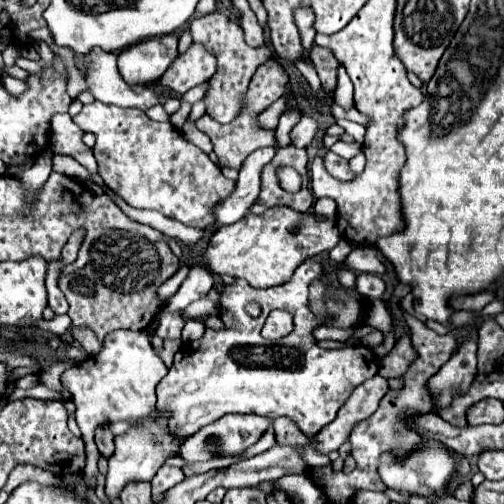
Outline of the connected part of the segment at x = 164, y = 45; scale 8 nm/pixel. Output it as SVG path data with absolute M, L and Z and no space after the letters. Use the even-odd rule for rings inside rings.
M163 35L157 39L145 39L119 53L119 73L127 83L151 83L157 81L167 67L177 59L179 37Z

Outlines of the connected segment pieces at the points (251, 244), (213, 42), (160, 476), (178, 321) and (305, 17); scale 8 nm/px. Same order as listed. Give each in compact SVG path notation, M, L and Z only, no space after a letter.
M271 207L261 215L249 213L245 219L225 225L207 241L203 263L215 275L229 275L249 281L255 289L283 285L293 277L293 271L309 257L331 251L341 239L335 219L325 219L313 211L299 213L289 207Z
M219 11L193 19L189 23L189 29L191 29L193 41L199 41L207 47L207 51L213 51L213 55L217 57L217 63L219 63L219 69L211 77L211 81L209 81L211 87L203 99L207 103L207 113L219 123L229 123L231 119L235 119L235 115L241 107L241 99L247 91L247 85L249 85L253 73L255 73L255 67L267 63L270 59L276 59L276 56L267 45L263 45L259 49L249 47L243 39L241 27L231 17L225 17Z
M163 465L151 481L153 483L153 493L165 493L169 487L175 487L177 483L181 483L181 479L185 479L185 475L179 467Z
M161 311L161 313L159 313L157 335L159 335L161 339L179 339L183 325L185 325L185 319L183 319L181 313Z
M299 7L297 11L293 11L295 15L295 23L301 31L301 45L303 49L311 49L313 47L313 37L315 37L315 29L313 29L313 9L311 7Z

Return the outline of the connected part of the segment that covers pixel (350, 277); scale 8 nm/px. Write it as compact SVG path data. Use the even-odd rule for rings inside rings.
M341 267L341 269L337 269L337 275L339 275L339 281L343 283L345 289L353 289L355 287L355 279L357 279L357 273L355 271Z

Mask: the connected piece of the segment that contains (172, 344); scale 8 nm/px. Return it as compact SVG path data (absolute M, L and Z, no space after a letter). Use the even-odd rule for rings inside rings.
M165 340L161 349L153 349L162 358L167 368L170 368L173 363L174 355L181 349L179 345L182 345L181 340Z

